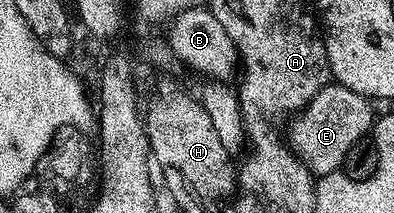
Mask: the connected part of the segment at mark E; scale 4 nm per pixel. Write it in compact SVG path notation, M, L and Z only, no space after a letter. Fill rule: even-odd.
M336 82L324 84L319 94L315 94L309 105L302 108L288 125L287 143L314 177L331 174L344 165L347 150L351 150L355 142L370 135L375 123L375 111L373 112L372 107L374 108L374 105L369 97L355 94L355 90L347 90L347 86Z

